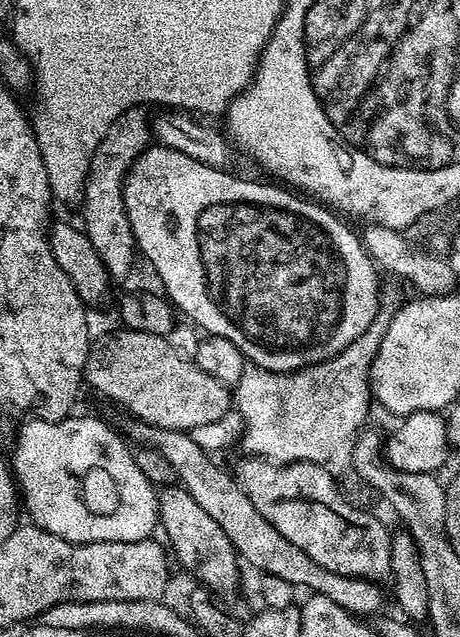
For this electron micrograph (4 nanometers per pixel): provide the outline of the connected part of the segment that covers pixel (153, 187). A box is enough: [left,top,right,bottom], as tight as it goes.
[122,144,383,374]

